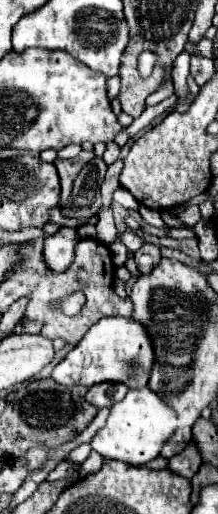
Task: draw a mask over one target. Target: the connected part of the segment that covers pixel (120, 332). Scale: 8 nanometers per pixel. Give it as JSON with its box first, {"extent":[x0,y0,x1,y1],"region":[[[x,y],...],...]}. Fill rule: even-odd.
{"extent":[54,317,154,389],"region":[[[106,317],[100,319],[82,341],[54,367],[54,381],[60,385],[84,385],[92,387],[98,383],[126,383],[128,389],[142,389],[150,379],[150,371],[154,365],[154,345],[150,343],[150,335],[146,335],[146,327],[134,319],[126,317]]]}

